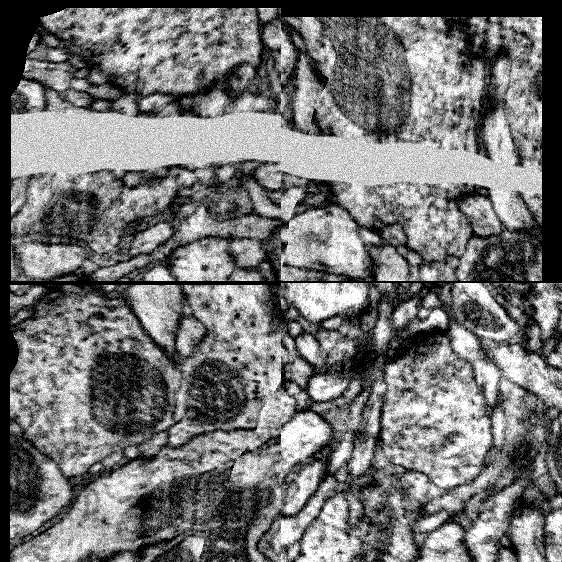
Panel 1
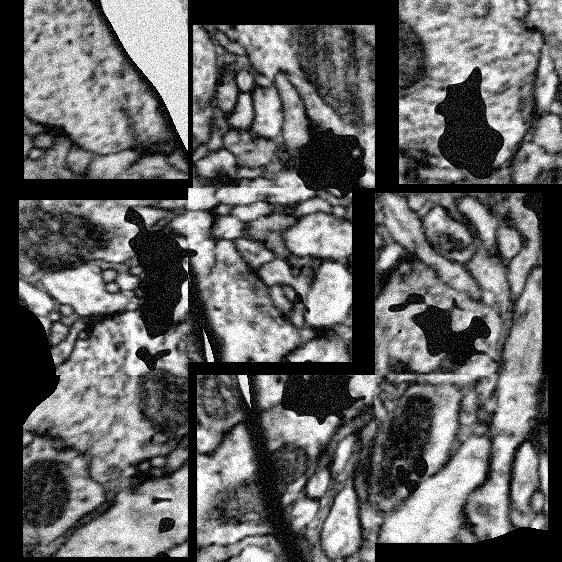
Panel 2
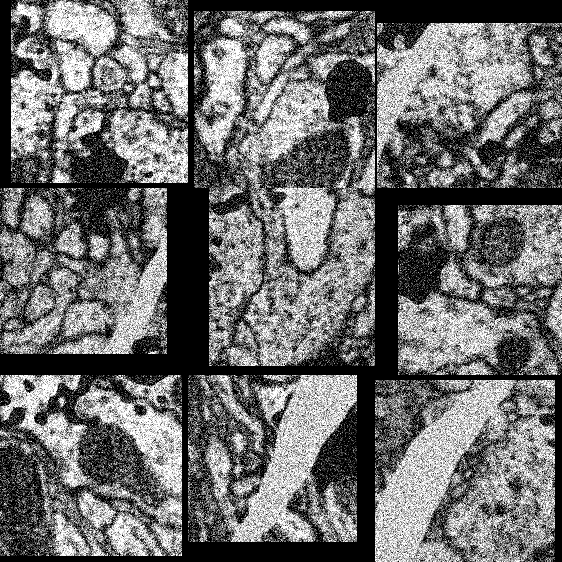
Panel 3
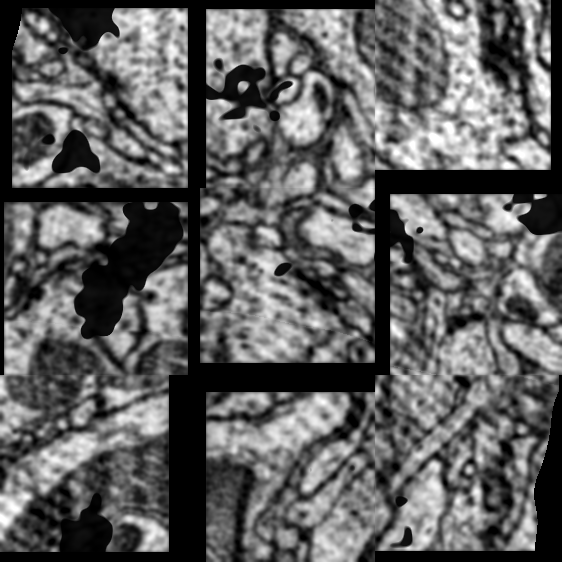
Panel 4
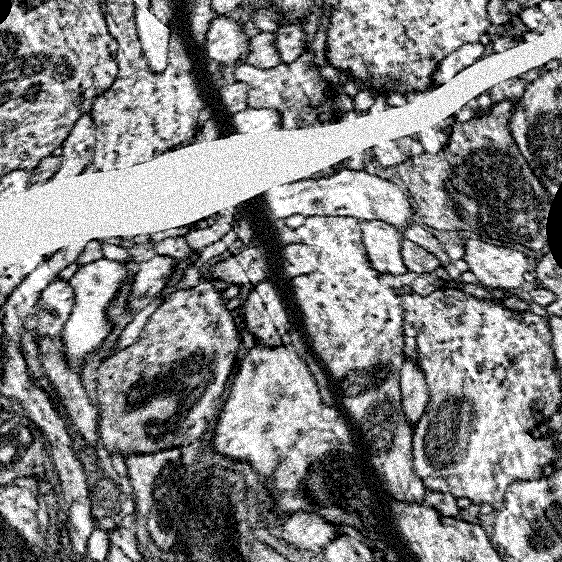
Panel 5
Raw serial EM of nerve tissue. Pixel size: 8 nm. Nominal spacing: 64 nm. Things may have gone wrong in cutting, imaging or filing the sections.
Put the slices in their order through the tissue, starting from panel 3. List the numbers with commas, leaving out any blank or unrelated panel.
3, 5, 2, 1, 4

